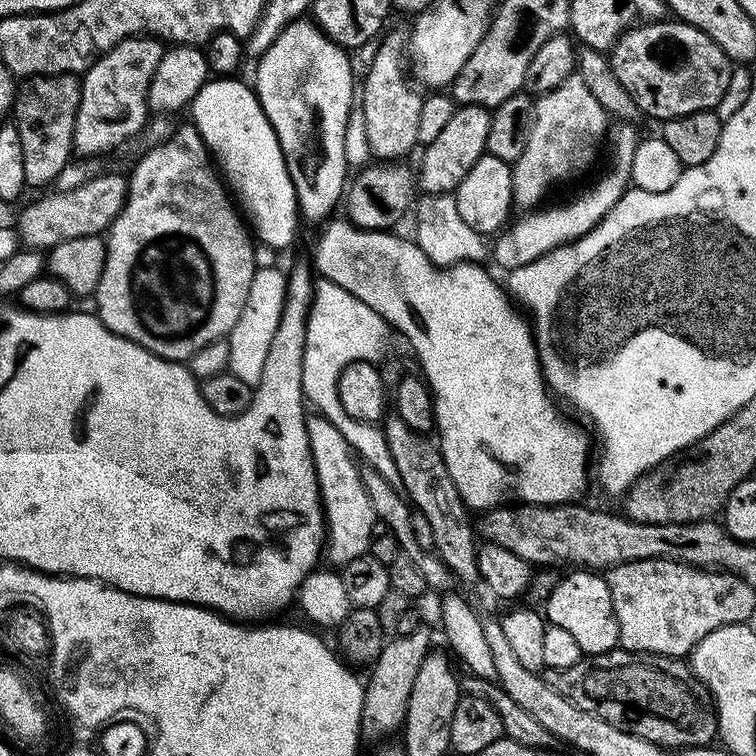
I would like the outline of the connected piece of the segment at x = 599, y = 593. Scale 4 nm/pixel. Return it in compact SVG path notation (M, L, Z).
M572 570L568 577L557 579L556 585L546 597L548 624L562 626L562 630L574 637L581 653L597 656L610 652L620 643L618 622L614 614L614 602L610 598L607 579L596 570Z

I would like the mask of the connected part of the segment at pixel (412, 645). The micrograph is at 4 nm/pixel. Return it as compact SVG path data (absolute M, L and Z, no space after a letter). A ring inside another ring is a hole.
M421 626L413 633L389 639L378 658L371 662L372 673L369 674L368 680L366 676L360 719L360 731L367 739L369 736L372 740L383 741L388 738L383 736L388 736L391 732L399 733L403 729L410 702L410 690L414 690L414 678L418 678L418 670L433 647L432 636L426 628Z

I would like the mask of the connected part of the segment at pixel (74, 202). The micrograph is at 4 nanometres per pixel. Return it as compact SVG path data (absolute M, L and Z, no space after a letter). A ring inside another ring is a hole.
M106 170L78 188L64 192L54 190L51 193L36 202L30 203L21 212L18 222L16 218L19 241L29 249L50 250L55 245L60 245L62 242L70 241L73 238L92 237L105 233L125 204L125 199L128 196L128 178L125 173L118 174Z

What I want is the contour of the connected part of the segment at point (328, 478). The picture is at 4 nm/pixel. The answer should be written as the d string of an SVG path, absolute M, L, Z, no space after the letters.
M319 414L313 417L308 420L308 441L312 444L312 460L316 463L316 480L320 484L322 515L326 521L326 556L328 552L336 566L343 566L368 552L372 541L372 525L378 519L363 486L361 469L356 468L357 461L352 449L331 422Z

